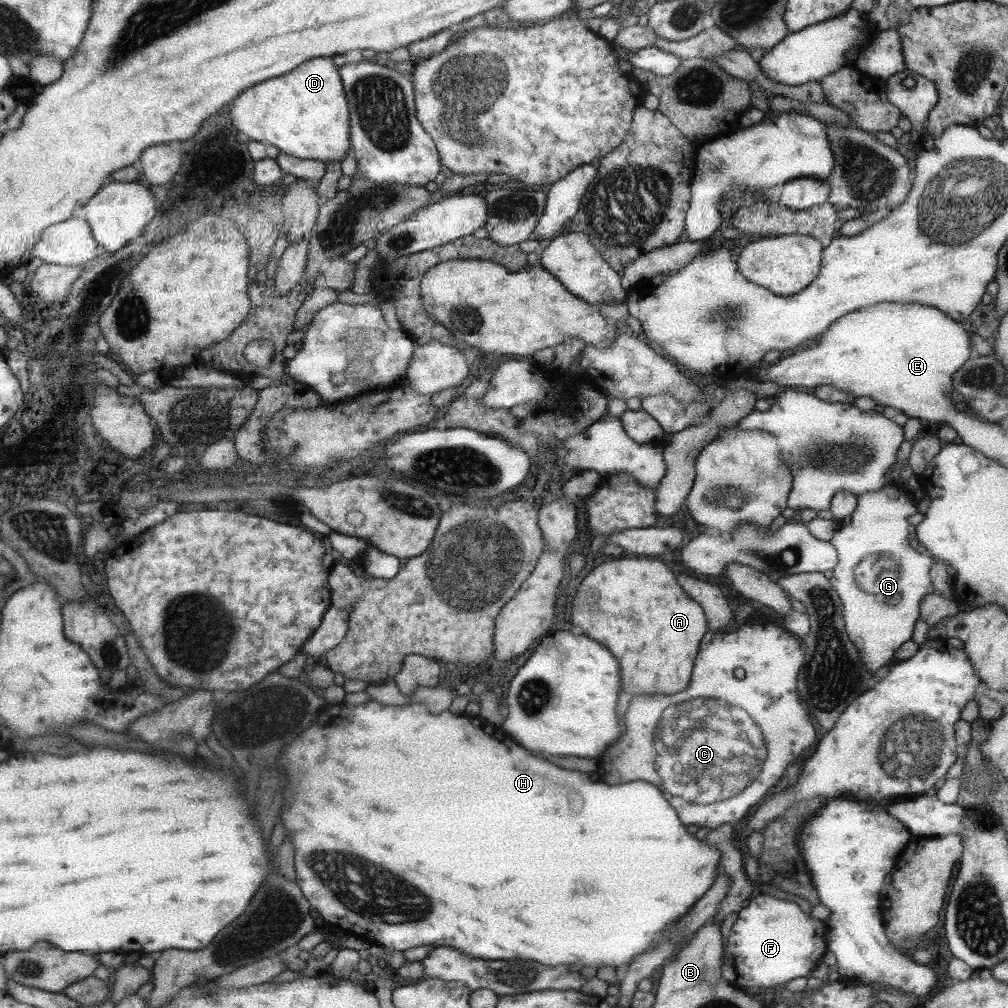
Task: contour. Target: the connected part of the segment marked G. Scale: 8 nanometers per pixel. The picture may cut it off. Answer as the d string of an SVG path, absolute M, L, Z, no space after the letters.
M885 482L875 492L858 494L849 524L839 526L829 540L838 557L829 581L842 601L846 635L876 677L894 663L894 650L911 638L922 598L935 592L929 582L931 558L911 548L907 538L907 516L917 514L917 506L913 508L913 500L903 492L903 482L899 485Z

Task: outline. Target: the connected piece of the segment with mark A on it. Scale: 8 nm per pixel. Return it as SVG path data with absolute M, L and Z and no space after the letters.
M645 557L619 558L599 564L581 580L573 600L577 602L571 604L571 624L579 626L587 638L603 642L603 646L607 646L607 650L611 650L611 654L619 658L619 666L623 666L623 692L670 695L689 685L699 640L707 632L707 620L703 618L703 612L697 602L693 602L679 588L673 578L673 572L669 572L661 561Z

